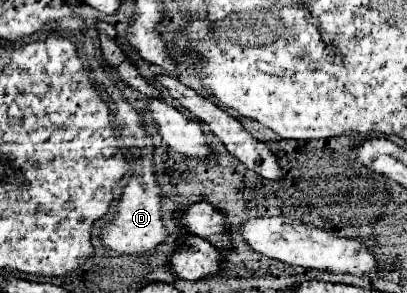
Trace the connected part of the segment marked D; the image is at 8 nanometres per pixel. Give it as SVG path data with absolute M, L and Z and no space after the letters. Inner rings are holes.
M142 155L142 171L136 171L132 175L130 185L126 185L118 203L118 217L104 229L102 241L118 253L144 255L148 251L154 251L160 243L164 243L166 237L168 229L162 225L162 189L154 175L152 157Z

